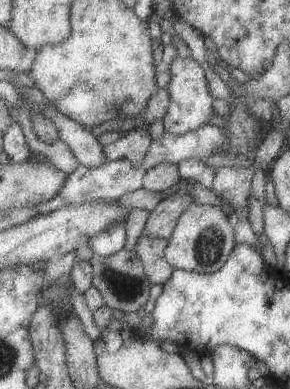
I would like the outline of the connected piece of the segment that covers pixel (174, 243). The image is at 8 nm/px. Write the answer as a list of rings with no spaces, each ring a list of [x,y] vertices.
[[[191,203],[181,212],[171,238],[165,246],[165,260],[174,269],[183,269],[189,272],[211,274],[219,270],[235,246],[232,219],[219,207]]]

